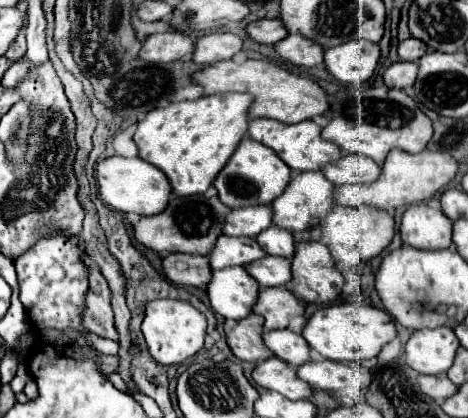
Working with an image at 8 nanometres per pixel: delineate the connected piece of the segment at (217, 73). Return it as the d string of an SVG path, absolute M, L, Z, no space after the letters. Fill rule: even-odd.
M232 59L220 61L212 67L206 67L198 73L194 73L192 81L204 89L204 95L226 93L226 91L252 95L254 101L248 109L250 119L270 117L270 119L276 119L282 123L300 123L304 119L312 119L316 115L322 115L328 111L326 93L316 81L302 77L302 75L288 73L286 69L282 69L270 61L260 61L260 59L246 59L244 63L234 63Z

